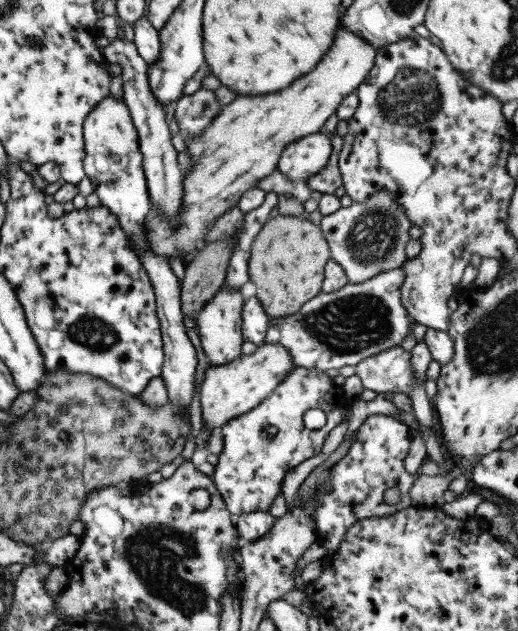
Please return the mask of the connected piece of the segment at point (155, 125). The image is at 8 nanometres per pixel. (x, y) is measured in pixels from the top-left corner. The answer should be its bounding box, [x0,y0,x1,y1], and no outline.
[104,34,183,218]

